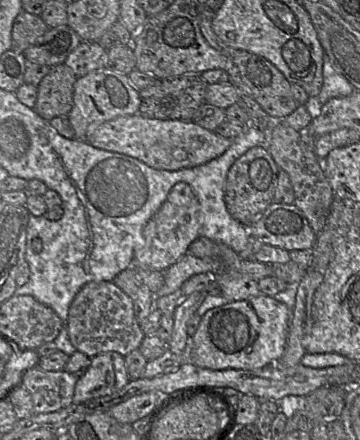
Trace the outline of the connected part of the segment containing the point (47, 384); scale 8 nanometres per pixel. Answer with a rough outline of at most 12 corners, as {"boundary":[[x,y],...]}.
{"boundary":[[35,366],[17,382],[33,413],[73,404],[78,377]]}

